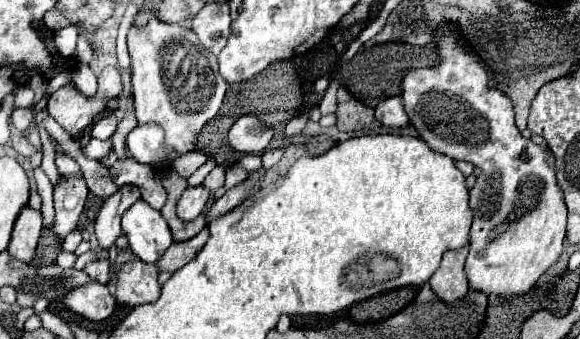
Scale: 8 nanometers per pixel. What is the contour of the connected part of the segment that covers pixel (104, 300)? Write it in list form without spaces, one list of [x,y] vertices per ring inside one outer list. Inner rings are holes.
[[[88,282],[84,286],[76,286],[68,290],[62,296],[62,302],[76,314],[82,314],[84,318],[96,320],[96,322],[106,320],[116,306],[116,300],[110,294],[108,286],[98,282]]]

